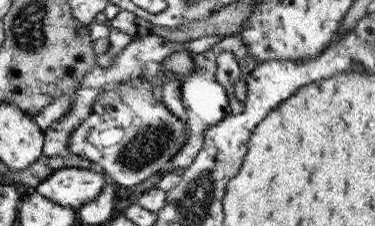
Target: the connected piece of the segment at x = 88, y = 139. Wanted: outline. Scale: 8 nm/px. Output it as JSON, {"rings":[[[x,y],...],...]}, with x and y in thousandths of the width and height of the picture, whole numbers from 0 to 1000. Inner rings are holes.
{"rings":[[[376,332],[363,345],[349,336],[339,354],[315,358],[291,394],[277,394],[245,478],[245,509],[211,549],[195,597],[184,606],[179,633],[184,673],[208,699],[221,695],[253,721],[264,752],[277,752],[301,788],[309,823],[323,827],[360,827],[419,752],[448,739],[451,717],[507,619],[507,584],[499,566],[499,527],[477,522],[440,465],[440,451],[424,456],[408,429],[411,385],[408,367],[381,350]]]}

